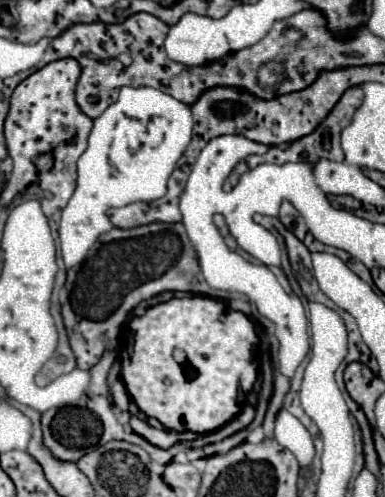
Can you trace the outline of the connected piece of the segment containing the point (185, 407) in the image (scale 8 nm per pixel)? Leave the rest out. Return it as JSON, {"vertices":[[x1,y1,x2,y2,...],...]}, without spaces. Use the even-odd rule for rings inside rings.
{"vertices":[[207,296,171,298,169,302,149,308,143,316,135,316,131,320,131,330,135,330,133,342,121,352,121,378,129,396,147,418,159,420,167,430,207,434,221,428,241,412,245,396,257,380,257,366,253,364,251,354,257,334,253,322,243,312,231,310,225,302,213,302,213,298],[175,352,183,352,185,362,177,362]]}

